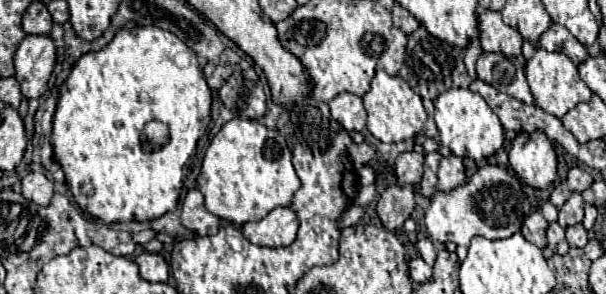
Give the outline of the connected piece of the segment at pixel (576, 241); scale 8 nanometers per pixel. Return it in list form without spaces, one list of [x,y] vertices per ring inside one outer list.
[[[576,223],[566,229],[566,239],[568,239],[570,247],[584,247],[588,243],[588,233],[582,227],[582,223]]]

